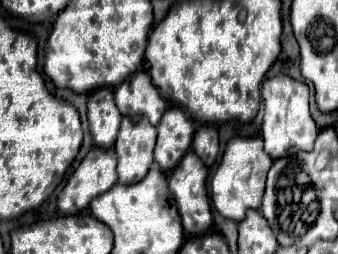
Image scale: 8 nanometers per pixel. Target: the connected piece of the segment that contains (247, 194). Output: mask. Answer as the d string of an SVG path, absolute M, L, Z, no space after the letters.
M234 137L228 141L222 163L218 165L212 177L212 203L220 215L242 221L248 209L260 209L260 201L264 195L266 173L272 167L272 157L264 153L260 137Z

